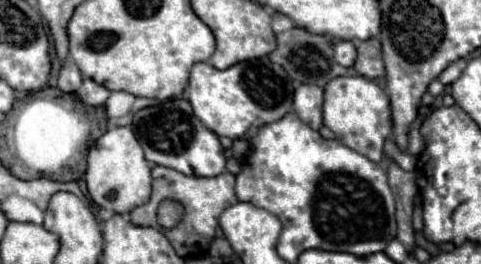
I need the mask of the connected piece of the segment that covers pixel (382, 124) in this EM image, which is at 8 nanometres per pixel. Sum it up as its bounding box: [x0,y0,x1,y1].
[323,75,391,163]

